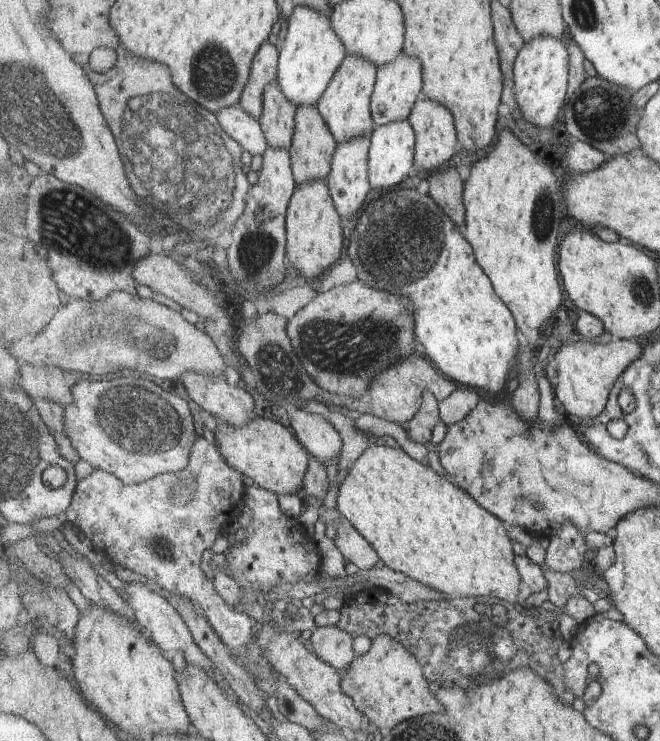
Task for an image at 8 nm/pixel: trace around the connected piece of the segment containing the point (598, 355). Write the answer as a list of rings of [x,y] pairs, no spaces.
[[[583,339],[581,342],[575,341],[561,347],[554,357],[558,382],[553,392],[568,416],[573,420],[580,420],[585,417],[597,418],[603,410],[605,412],[613,384],[631,364],[643,356],[643,349],[643,341],[627,339],[610,339],[606,345]]]

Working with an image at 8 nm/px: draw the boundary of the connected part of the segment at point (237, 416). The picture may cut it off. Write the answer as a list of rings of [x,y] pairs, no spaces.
[[[184,372],[180,380],[186,393],[197,403],[202,413],[213,415],[219,423],[243,428],[255,418],[253,396],[237,385],[231,386],[224,375],[211,376]]]

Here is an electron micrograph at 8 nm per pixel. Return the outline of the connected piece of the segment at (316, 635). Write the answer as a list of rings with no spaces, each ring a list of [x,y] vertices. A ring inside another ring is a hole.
[[[334,625],[315,628],[309,645],[319,658],[343,674],[352,667],[356,658],[353,639],[351,634]]]

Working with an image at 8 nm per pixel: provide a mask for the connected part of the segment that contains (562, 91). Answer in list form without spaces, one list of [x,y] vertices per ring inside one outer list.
[[[537,36],[535,40],[526,42],[515,62],[515,98],[521,108],[521,116],[539,130],[553,130],[559,114],[564,112],[570,90],[570,52],[566,43],[569,40],[568,36]]]

